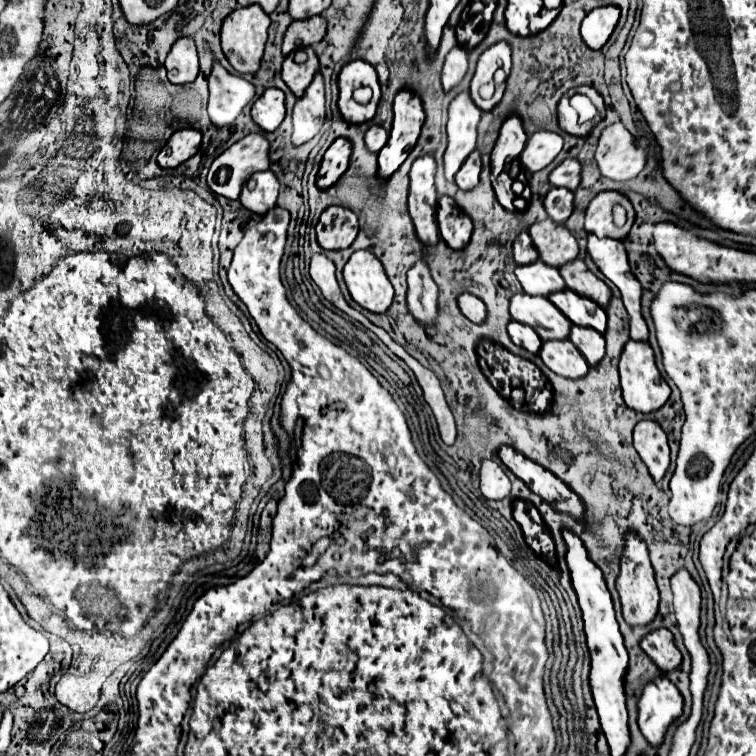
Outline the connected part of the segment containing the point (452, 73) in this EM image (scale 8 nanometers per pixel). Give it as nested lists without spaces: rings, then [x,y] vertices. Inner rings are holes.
[[[455,46],[447,54],[445,64],[443,64],[443,74],[441,74],[443,88],[451,90],[455,84],[459,84],[463,80],[465,72],[467,72],[467,48]]]

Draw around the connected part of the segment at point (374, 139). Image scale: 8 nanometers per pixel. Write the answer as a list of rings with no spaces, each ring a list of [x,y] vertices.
[[[373,124],[373,126],[367,130],[367,134],[365,134],[365,144],[367,144],[367,148],[369,148],[371,152],[379,152],[379,150],[385,146],[387,138],[389,138],[389,132],[387,132],[383,126]]]

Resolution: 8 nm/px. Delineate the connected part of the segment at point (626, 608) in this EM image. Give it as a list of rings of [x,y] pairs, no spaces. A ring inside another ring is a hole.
[[[633,532],[625,534],[625,546],[621,552],[621,572],[617,576],[617,592],[623,604],[623,618],[627,620],[627,624],[647,626],[655,618],[659,592],[657,592],[653,568],[649,562],[649,550],[647,550],[647,544]]]

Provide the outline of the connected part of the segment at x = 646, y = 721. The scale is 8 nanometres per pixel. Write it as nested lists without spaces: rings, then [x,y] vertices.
[[[659,674],[643,686],[637,708],[639,730],[649,740],[649,744],[657,746],[663,742],[669,724],[681,716],[683,696],[677,686],[667,678],[667,674]]]

